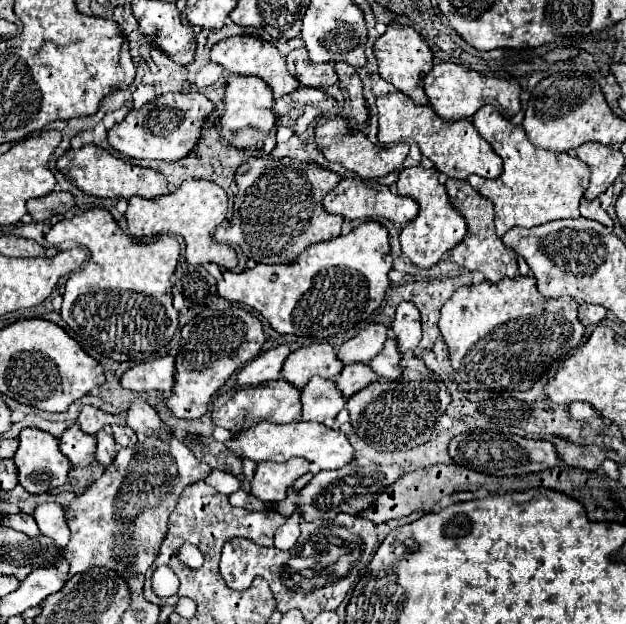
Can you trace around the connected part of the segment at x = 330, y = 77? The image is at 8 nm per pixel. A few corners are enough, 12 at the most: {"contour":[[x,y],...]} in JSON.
{"contour":[[307,52],[287,56],[289,74],[303,86],[327,88],[337,82],[333,64],[315,64]]}

